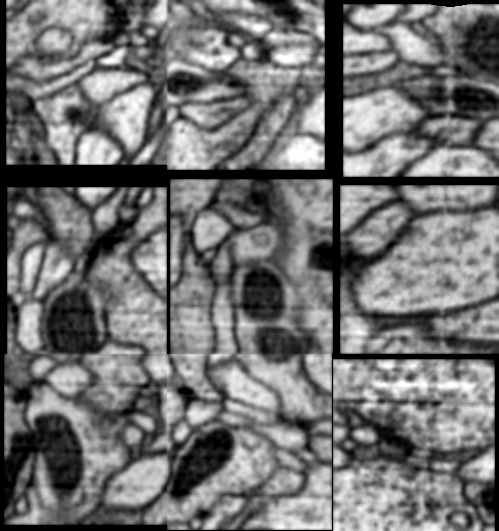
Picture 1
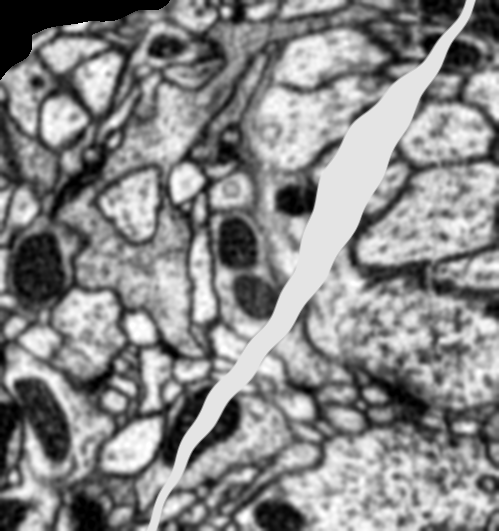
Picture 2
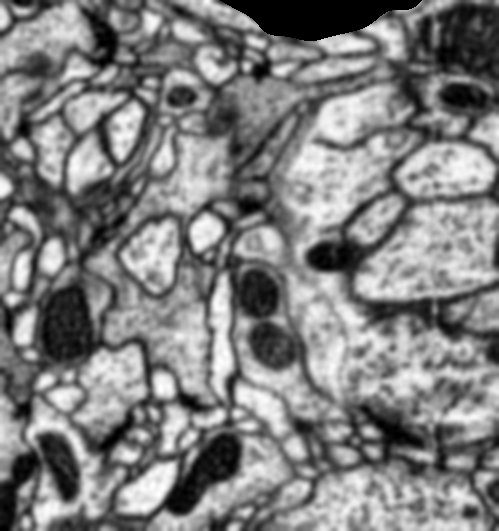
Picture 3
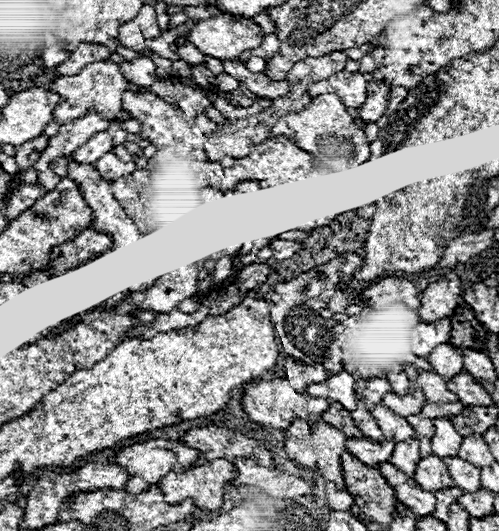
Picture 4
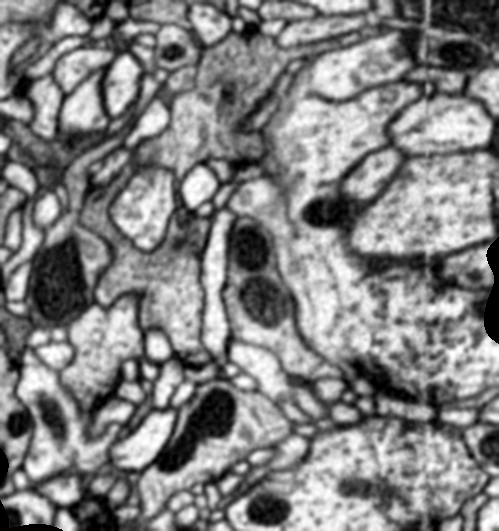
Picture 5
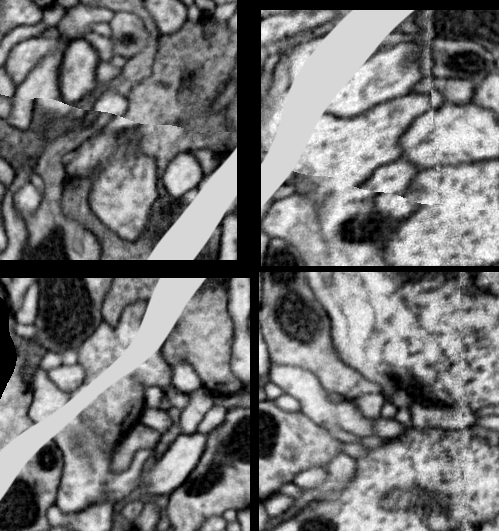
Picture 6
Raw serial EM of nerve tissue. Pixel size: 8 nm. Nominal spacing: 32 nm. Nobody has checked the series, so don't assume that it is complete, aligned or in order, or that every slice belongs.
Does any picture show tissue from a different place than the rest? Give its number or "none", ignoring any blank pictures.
4

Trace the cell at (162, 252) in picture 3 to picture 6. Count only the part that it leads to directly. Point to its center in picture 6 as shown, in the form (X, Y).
(125, 185)

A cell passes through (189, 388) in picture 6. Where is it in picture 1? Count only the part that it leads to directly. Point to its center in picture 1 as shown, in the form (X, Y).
(160, 363)

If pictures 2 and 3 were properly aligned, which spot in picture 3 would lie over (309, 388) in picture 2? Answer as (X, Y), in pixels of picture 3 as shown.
(307, 426)

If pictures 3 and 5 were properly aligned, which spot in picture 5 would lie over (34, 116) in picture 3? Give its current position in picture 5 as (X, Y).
(26, 72)

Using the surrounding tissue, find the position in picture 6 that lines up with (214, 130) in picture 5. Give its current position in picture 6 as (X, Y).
(174, 116)

